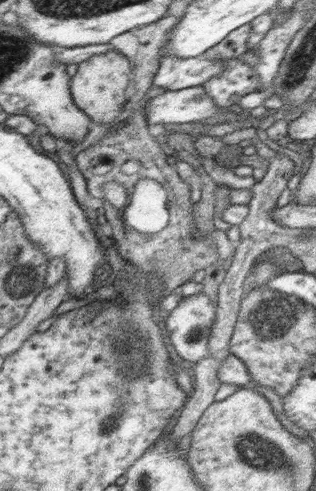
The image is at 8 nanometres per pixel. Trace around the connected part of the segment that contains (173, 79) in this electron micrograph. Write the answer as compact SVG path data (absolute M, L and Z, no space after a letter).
M166 54L161 58L159 70L152 81L156 87L179 90L202 86L212 79L217 68L224 67L224 61L213 61L201 57L177 58Z

